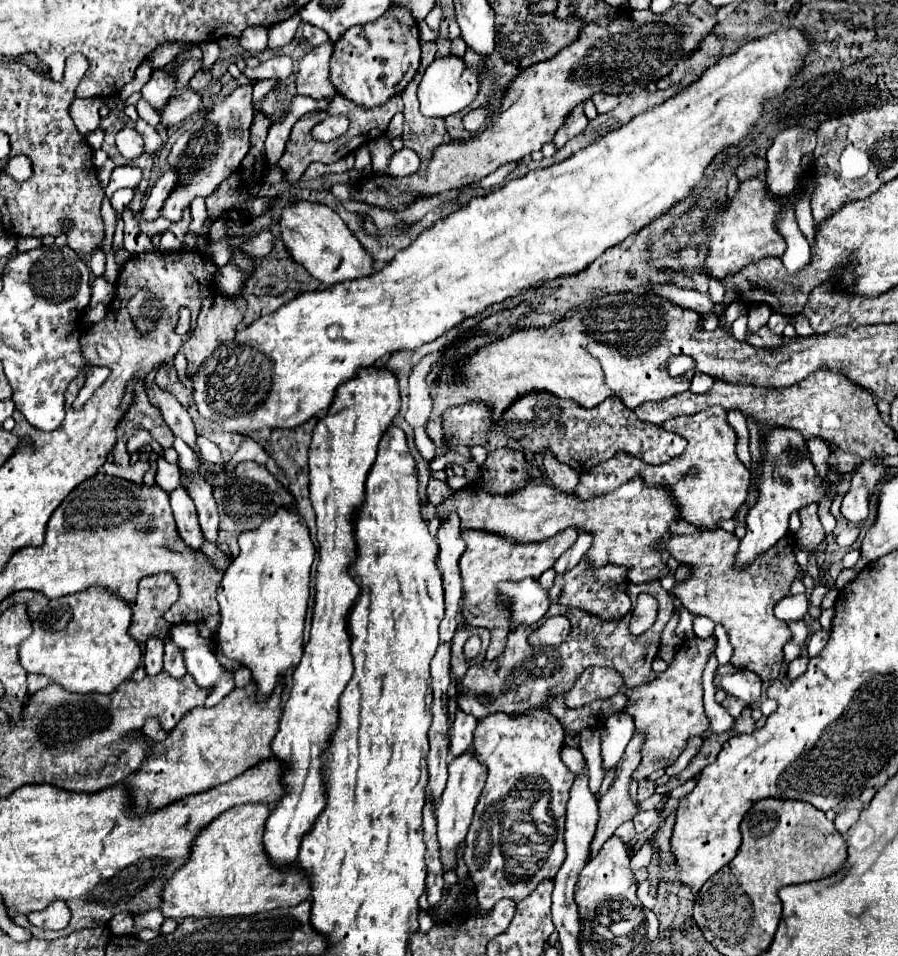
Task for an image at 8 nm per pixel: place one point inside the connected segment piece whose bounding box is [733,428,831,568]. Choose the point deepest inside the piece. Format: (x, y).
(788, 480)

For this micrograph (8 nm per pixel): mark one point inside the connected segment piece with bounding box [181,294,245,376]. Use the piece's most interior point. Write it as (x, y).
(219, 314)

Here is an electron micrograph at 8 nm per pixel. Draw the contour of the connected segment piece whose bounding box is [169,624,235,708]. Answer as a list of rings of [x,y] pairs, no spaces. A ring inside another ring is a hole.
[[[177,624],[171,628],[169,636],[185,650],[187,672],[201,688],[209,690],[205,708],[219,704],[229,692],[233,692],[233,670],[219,664],[215,656],[215,642],[211,638],[201,638],[195,624]]]

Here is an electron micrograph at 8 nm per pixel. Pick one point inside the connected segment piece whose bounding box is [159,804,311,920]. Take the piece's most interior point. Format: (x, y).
(228, 873)

